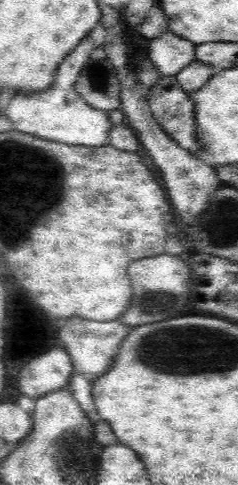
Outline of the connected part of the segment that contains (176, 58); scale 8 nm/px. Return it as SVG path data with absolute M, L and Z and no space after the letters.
M171 31L150 39L148 54L161 75L176 75L196 60L196 44Z

